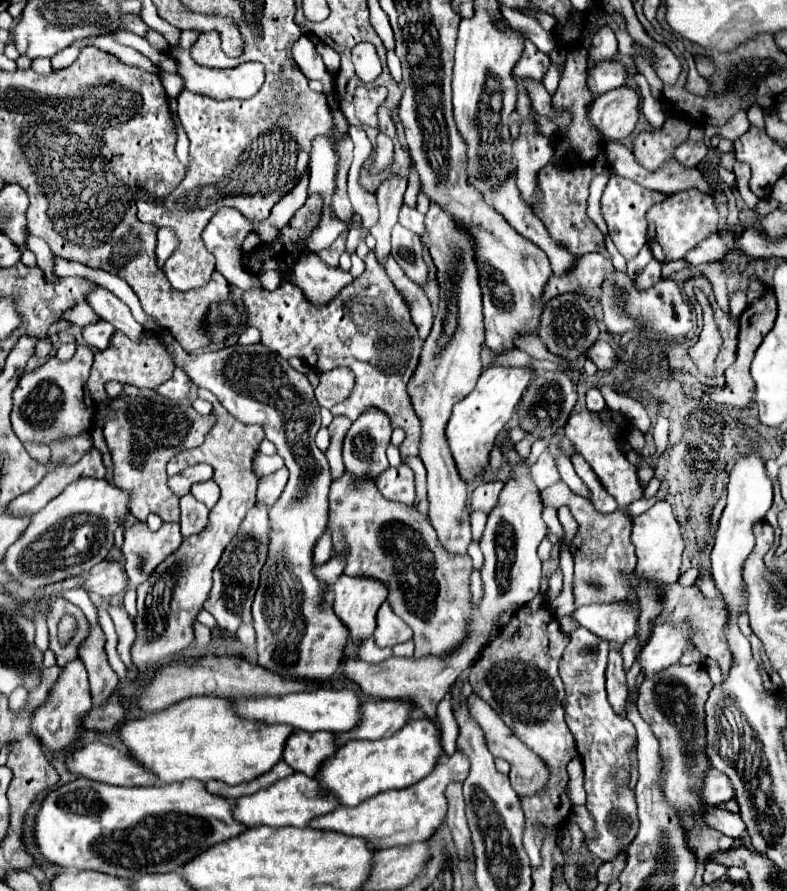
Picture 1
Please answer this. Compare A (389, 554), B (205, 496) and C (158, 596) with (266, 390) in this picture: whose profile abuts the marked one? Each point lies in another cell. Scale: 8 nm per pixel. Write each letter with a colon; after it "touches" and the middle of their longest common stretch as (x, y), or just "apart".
A: touches (328, 504)
B: apart
C: touches (231, 413)

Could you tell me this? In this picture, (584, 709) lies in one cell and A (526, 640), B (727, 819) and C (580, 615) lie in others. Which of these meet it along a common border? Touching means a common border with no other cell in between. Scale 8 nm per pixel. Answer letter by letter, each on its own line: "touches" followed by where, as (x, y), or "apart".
A: touches (565, 697)
B: apart
C: touches (595, 634)

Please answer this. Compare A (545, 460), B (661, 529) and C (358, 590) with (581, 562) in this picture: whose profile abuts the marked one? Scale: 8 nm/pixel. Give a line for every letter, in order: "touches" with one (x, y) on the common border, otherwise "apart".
A: touches (550, 485)
B: touches (633, 545)
C: apart

